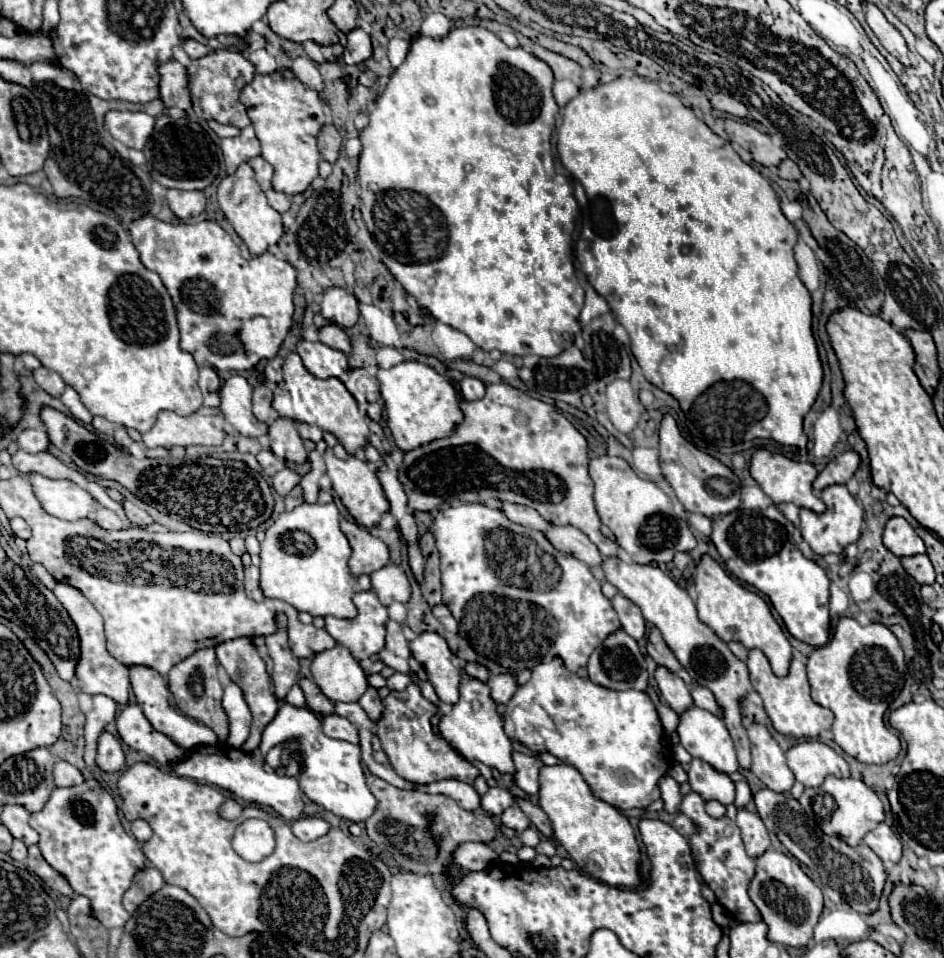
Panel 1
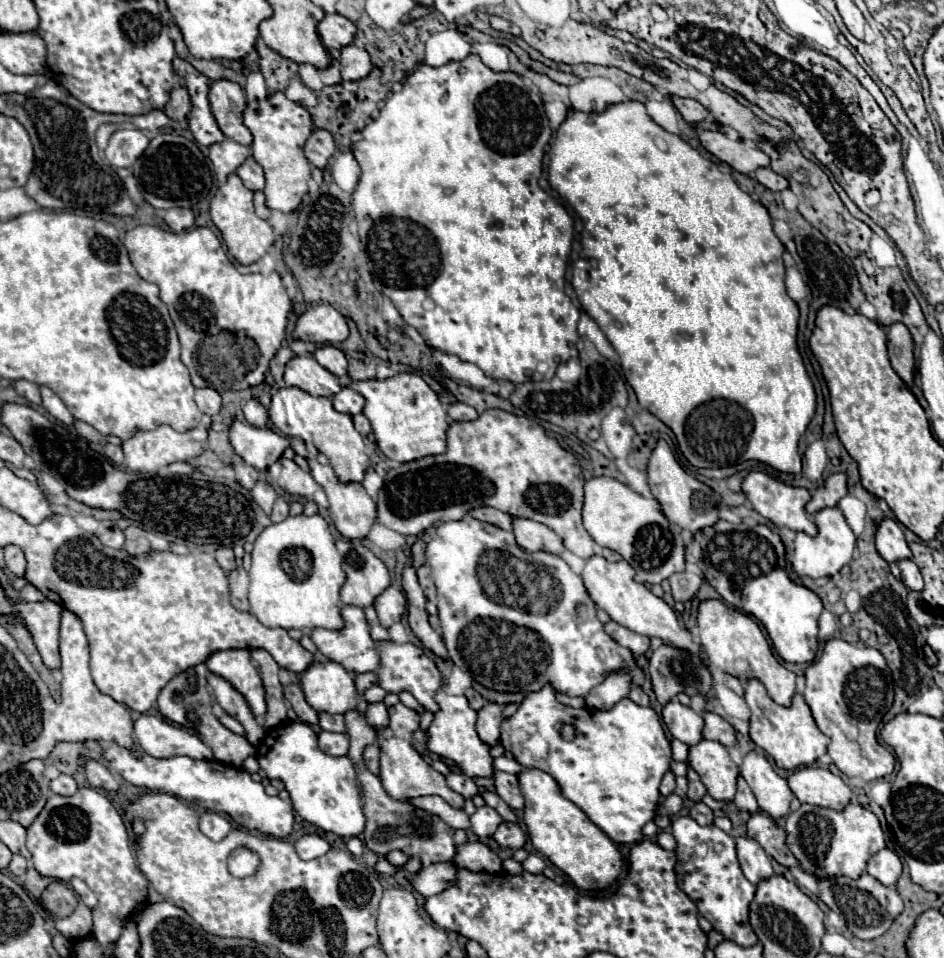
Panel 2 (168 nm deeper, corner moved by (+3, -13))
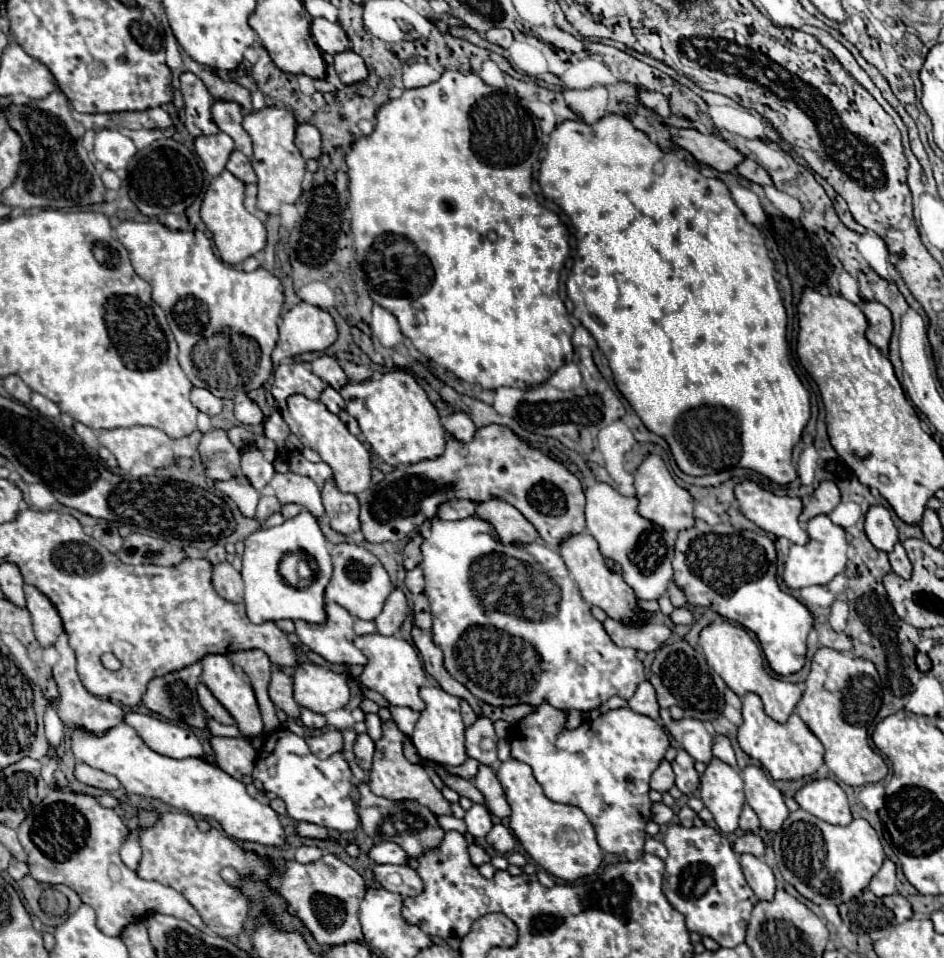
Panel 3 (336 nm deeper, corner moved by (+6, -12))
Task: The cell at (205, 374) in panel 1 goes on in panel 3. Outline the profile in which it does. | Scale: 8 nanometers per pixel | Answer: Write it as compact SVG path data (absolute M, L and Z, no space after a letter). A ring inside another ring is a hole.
M193 389L193 391L191 391L191 403L193 403L199 411L207 413L209 417L221 413L221 409L223 409L223 401L221 401L219 397L215 397L209 389Z

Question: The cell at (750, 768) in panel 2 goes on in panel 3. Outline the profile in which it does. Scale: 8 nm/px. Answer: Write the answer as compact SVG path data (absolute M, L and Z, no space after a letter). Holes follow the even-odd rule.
M749 765L741 777L745 781L747 805L757 813L761 827L765 831L779 831L783 821L789 817L789 809L783 801L781 791L773 787L763 769L755 765Z

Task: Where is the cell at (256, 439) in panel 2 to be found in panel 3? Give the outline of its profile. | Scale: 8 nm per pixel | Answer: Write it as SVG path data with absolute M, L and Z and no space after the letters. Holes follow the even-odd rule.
M249 449L241 455L241 471L257 491L261 491L275 475L273 465L263 459L263 453L259 449Z

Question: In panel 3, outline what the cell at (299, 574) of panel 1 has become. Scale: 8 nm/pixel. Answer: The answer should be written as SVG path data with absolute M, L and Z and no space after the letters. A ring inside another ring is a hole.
M303 511L287 521L283 521L277 527L271 529L259 529L251 533L245 539L245 553L243 553L243 585L245 585L245 607L247 617L253 623L265 623L265 621L279 621L279 619L303 619L307 623L325 623L325 587L331 579L331 557L329 557L329 543L323 537L317 519ZM291 551L305 551L311 555L317 563L317 573L309 587L295 589L289 583L285 583L277 571L279 561L285 553Z

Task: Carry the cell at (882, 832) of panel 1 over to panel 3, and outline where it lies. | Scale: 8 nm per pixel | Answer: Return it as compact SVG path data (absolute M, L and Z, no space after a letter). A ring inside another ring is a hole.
M885 859L879 873L871 879L869 889L877 895L877 897L885 897L885 895L893 895L895 889L895 863L891 859Z

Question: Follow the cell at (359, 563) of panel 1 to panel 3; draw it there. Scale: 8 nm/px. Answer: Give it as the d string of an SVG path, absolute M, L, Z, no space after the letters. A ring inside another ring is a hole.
M353 543L335 545L331 549L331 559L333 559L333 577L325 587L325 599L339 603L357 619L375 621L375 617L381 613L385 605L385 599L393 591L393 585L381 561L375 555L371 555L367 549Z

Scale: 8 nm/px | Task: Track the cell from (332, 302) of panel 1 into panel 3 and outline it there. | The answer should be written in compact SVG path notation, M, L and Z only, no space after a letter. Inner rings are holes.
M301 301L281 317L273 363L309 351L325 351L335 339L337 329L333 317L323 309Z

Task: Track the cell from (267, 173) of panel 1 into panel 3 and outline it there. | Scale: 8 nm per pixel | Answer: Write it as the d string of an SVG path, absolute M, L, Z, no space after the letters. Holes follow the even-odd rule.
M233 151L233 153L231 153L231 157L229 157L229 161L227 161L227 169L229 169L235 177L239 177L243 183L255 183L255 181L257 181L249 159L247 159L241 151Z

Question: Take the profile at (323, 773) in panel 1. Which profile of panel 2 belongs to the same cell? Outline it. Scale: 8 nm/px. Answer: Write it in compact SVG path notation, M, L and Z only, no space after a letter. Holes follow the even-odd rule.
M286 722L280 728L270 728L262 742L256 746L256 756L260 762L260 768L266 770L268 778L280 778L286 784L286 790L290 792L290 800L294 804L294 810L310 824L334 832L344 838L360 836L364 830L364 814L362 814L362 800L358 792L358 782L356 782L356 772L346 756L328 756L318 748L316 742L316 732L304 724L304 722Z

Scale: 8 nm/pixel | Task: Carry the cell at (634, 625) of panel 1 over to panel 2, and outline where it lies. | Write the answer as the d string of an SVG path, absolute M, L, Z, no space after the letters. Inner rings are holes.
M612 620L604 624L604 630L606 630L620 646L632 650L632 654L634 654L636 658L644 656L646 650L650 648L650 638L648 638L648 636L640 636L640 634L636 634L636 632L628 630L628 628L620 626L620 624L616 624L616 622L612 622Z

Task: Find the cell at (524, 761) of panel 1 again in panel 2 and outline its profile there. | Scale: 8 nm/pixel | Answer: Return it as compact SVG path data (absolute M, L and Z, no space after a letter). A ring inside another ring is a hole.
M496 772L494 774L494 786L496 794L514 810L524 808L524 796L520 796L520 786L518 786L518 776L508 774L508 772Z

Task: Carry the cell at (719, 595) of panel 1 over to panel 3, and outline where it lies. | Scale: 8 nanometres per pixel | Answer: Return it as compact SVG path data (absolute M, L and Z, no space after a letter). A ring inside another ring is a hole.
M729 621L711 623L709 627L703 629L703 633L699 637L699 645L703 647L703 651L707 655L709 667L713 667L713 671L717 671L721 675L721 679L727 683L727 687L735 695L743 697L747 693L755 693L761 697L767 717L771 717L777 723L785 723L789 719L789 715L795 711L795 707L801 699L801 689L795 683L783 681L779 677L771 677L765 671L759 645L753 641L753 637L743 627L733 625Z

